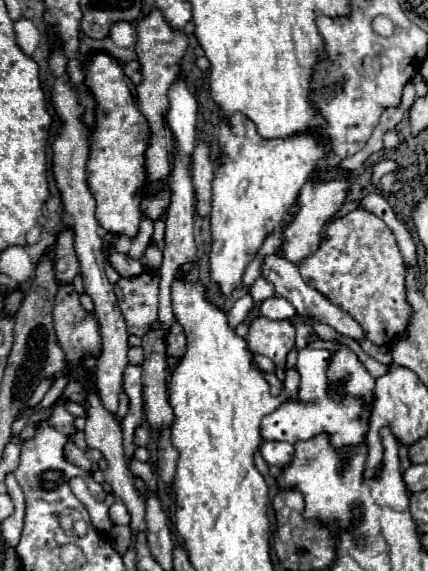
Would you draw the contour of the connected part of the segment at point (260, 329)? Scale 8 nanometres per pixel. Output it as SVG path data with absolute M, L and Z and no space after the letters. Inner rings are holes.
M259 317L251 323L247 341L253 353L269 357L277 367L285 369L287 353L295 345L296 329L288 321L269 321Z

